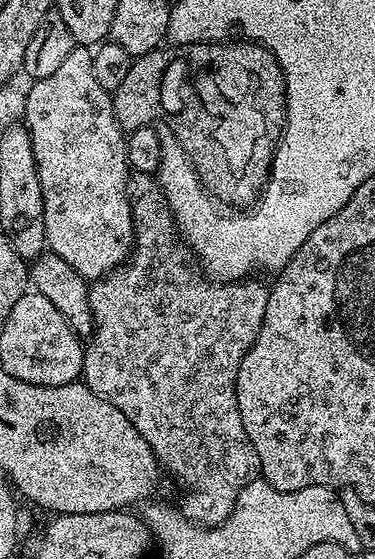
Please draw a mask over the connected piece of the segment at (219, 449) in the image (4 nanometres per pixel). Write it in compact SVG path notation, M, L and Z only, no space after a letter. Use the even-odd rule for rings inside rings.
M147 174L136 180L131 196L135 243L130 257L126 264L88 287L95 331L89 337L91 345L83 349L81 380L133 422L160 465L183 483L187 493L177 501L183 516L204 528L216 528L229 518L239 491L260 475L257 450L253 450L241 422L235 379L241 358L245 358L261 330L269 288L255 280L259 278L220 282L204 275L193 263L158 183Z

